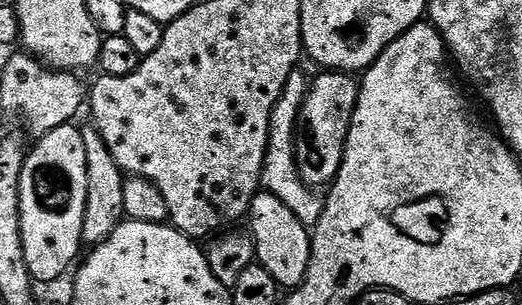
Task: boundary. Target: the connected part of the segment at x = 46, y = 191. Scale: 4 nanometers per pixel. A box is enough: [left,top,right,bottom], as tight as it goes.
[21,125,87,284]

